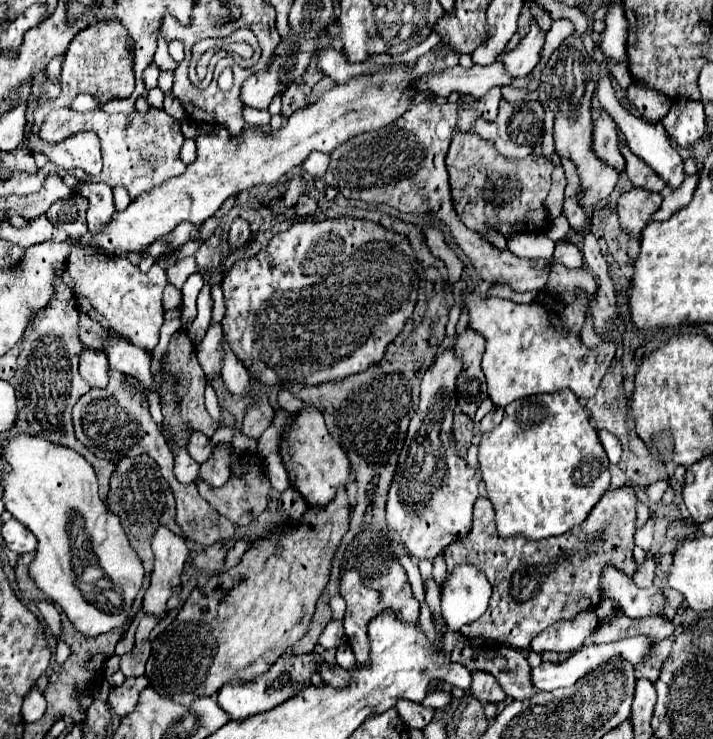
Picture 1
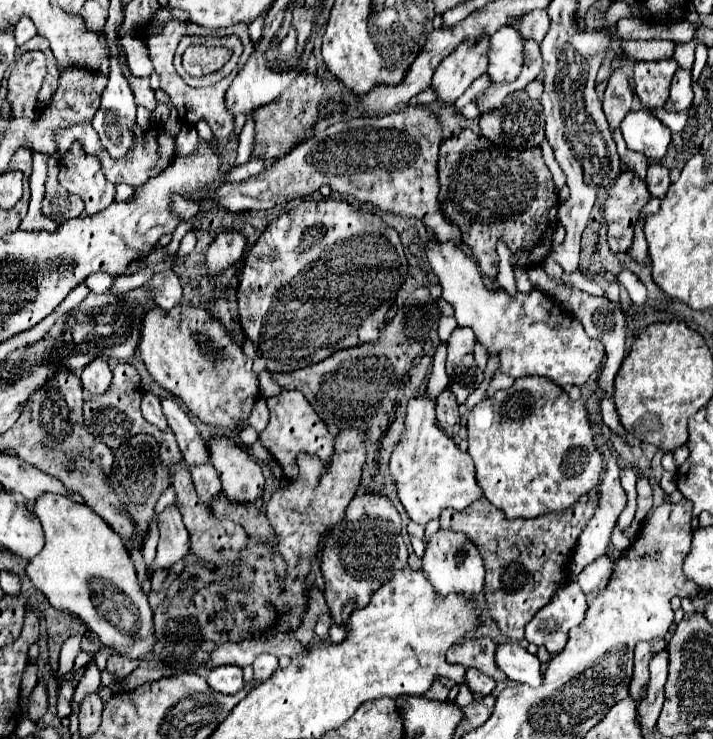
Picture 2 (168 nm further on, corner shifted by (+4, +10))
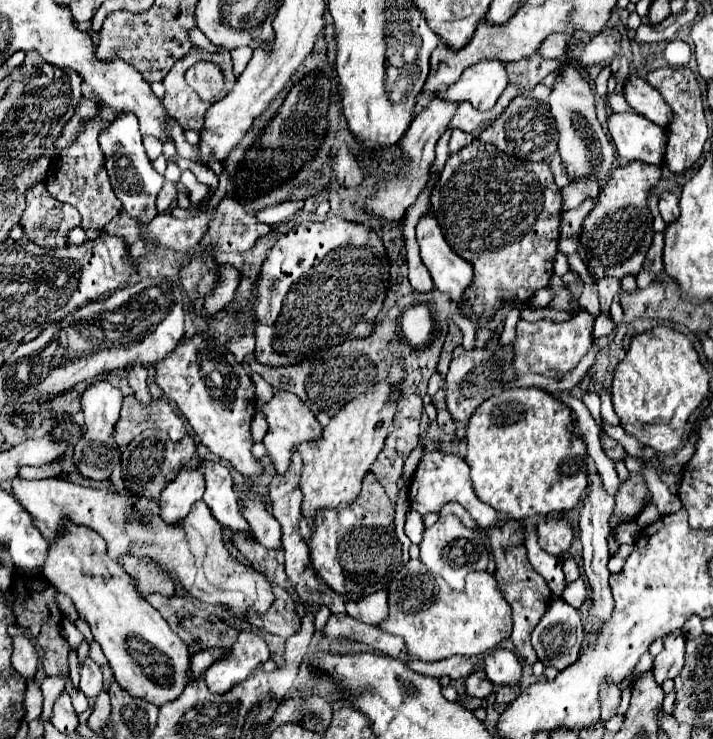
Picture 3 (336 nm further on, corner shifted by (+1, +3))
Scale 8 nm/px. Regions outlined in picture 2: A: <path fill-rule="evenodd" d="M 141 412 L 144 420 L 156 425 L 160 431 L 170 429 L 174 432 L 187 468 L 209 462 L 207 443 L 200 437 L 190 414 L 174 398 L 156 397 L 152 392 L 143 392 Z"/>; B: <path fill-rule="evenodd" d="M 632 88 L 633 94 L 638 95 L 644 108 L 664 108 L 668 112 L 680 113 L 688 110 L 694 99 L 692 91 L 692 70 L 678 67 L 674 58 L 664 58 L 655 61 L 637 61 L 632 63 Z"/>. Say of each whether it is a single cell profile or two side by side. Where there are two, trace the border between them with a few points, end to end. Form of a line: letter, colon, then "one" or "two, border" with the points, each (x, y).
A: two, border (157, 397), (163, 413), (170, 428)
B: two, border (678, 67), (670, 81), (668, 97), (663, 107)

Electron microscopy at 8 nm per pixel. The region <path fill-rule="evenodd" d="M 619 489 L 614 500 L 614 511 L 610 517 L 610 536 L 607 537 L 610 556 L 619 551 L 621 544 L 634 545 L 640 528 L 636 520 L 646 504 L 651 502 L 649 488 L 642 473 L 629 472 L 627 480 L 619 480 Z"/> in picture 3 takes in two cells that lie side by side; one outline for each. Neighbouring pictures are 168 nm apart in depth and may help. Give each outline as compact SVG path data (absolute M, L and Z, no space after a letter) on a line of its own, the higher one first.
M629 472L627 480L619 480L619 489L614 500L614 511L610 517L610 536L607 537L610 556L619 551L619 542L616 540L616 528L621 524L638 520L646 504L651 502L649 488L642 473Z
M629 522L625 524L621 524L621 526L618 526L616 528L616 540L619 542L619 545L621 544L629 544L634 545L634 542L636 542L639 533L640 528L637 526L637 522Z

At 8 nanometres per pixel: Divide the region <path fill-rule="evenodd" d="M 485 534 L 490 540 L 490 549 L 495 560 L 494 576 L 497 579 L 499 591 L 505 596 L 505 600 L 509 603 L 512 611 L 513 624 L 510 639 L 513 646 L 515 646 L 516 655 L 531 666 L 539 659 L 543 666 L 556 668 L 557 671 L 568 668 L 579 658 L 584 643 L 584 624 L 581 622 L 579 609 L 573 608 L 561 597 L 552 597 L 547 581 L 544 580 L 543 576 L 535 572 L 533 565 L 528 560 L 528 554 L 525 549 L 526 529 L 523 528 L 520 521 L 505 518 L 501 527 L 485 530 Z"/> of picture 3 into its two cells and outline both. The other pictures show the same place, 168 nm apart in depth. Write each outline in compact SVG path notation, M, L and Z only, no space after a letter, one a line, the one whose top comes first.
M505 518L501 527L485 530L485 534L490 540L490 549L495 560L494 576L497 579L499 591L505 596L512 611L513 624L510 639L515 646L515 653L520 659L533 666L538 659L532 645L532 633L549 607L552 592L547 586L547 581L535 572L533 565L528 560L524 544L526 529L523 528L520 521Z
M552 597L547 611L532 633L532 645L537 659L545 667L562 671L579 658L584 643L584 624L581 622L580 611L566 603L561 597Z

